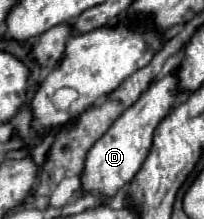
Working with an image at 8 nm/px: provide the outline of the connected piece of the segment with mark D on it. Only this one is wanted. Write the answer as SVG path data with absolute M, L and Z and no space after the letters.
M171 73L165 79L157 81L153 87L149 87L141 95L141 99L137 99L137 103L133 103L109 127L109 131L89 149L81 173L81 187L87 195L95 195L101 199L101 203L109 203L117 195L117 191L123 189L135 177L151 149L153 131L159 125L159 121L169 113L175 97L177 97L177 77L175 73Z

